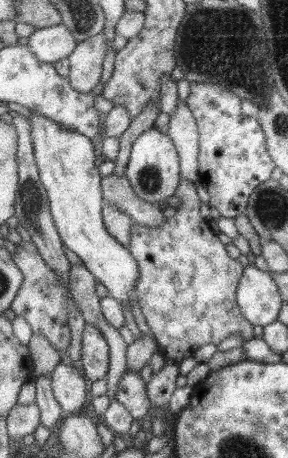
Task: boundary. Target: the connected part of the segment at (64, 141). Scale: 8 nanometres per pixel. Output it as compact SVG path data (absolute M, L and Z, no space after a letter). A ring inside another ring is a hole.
M32 112L34 114L28 119L31 125L35 162L39 169L40 183L46 191L51 216L61 240L83 261L83 266L92 273L95 280L108 289L110 297L116 301L122 301L122 303L130 303L131 293L136 289L137 279L139 279L139 265L135 262L128 248L120 245L104 227L102 206L106 200L102 195L102 177L98 173L98 166L94 164L97 155L91 139L66 126L62 128L60 123L52 121L41 113Z

